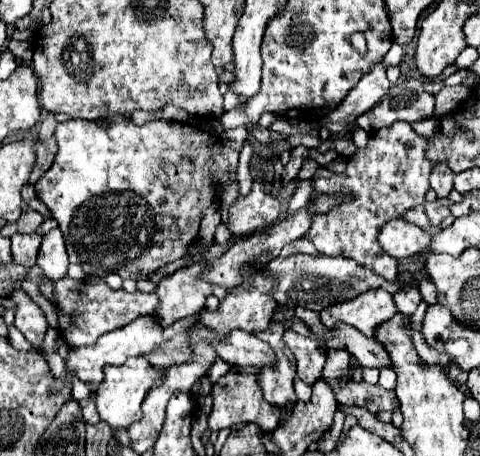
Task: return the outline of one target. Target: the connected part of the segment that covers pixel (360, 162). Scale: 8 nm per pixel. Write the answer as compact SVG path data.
M397 122L371 134L367 146L349 158L345 172L335 174L327 168L319 168L313 176L315 198L323 192L345 192L353 198L327 214L313 214L313 226L305 238L311 240L321 254L353 258L357 264L385 276L387 280L395 280L397 260L381 250L377 234L389 220L401 218L409 208L425 202L425 194L429 190L429 174L433 170L433 162L425 158L425 150L427 140L417 136L409 124Z

